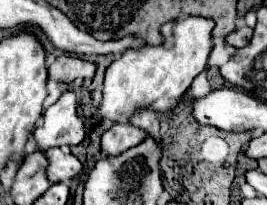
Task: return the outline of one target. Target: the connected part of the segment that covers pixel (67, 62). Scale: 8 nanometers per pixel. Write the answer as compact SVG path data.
M60 55L50 67L48 67L52 81L72 83L74 79L92 79L96 73L96 63L74 57L74 55Z

